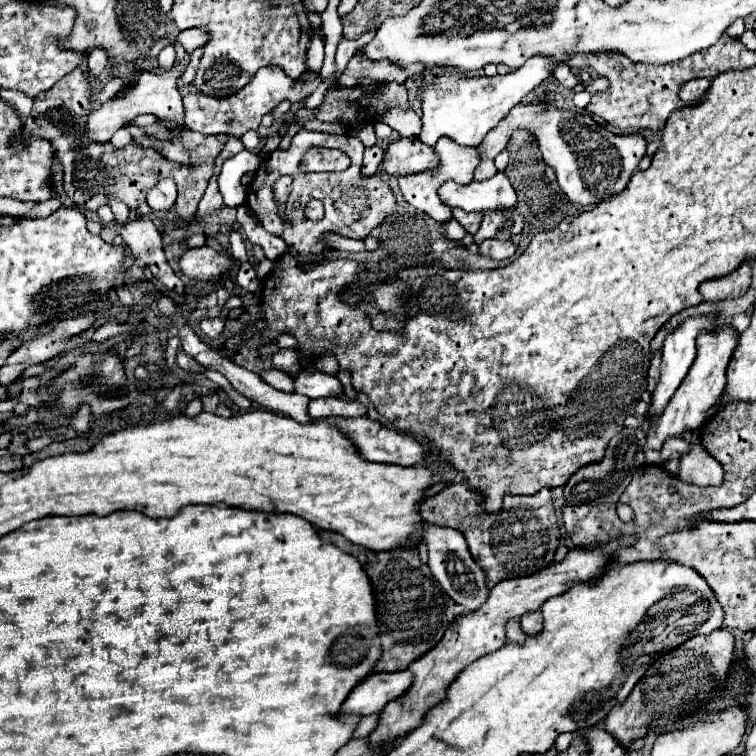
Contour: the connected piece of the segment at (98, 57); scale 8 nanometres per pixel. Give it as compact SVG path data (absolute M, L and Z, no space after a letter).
M95 50L95 52L89 54L85 72L87 72L91 78L97 78L97 76L105 74L107 68L109 68L109 64L107 64L107 54L105 54L103 50Z

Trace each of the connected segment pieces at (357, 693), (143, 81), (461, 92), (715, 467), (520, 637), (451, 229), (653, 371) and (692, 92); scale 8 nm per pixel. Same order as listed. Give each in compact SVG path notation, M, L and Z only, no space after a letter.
M409 670L391 674L375 672L353 688L341 710L345 714L359 714L359 716L381 712L385 704L403 696L411 688L411 684L413 684L413 674Z
M187 52L183 58L175 60L175 66L165 72L165 74L155 74L155 72L143 72L137 84L129 86L121 96L111 98L105 102L101 108L89 114L85 132L89 134L89 140L95 140L97 144L105 144L111 140L111 136L129 120L133 120L137 114L153 114L159 120L183 120L183 102L181 102L181 92L179 92L179 78L183 76L187 64L191 62L191 54Z
M533 56L529 62L525 62L517 72L509 72L505 76L463 76L463 74L441 74L433 80L433 84L423 88L423 130L419 138L435 146L439 138L447 136L453 142L461 146L477 146L487 136L489 130L493 130L507 114L509 110L523 100L525 94L529 94L535 86L539 86L543 80L547 80L553 72L555 60L545 56Z
M693 444L693 450L681 456L681 472L679 480L695 486L721 486L725 470L721 464L705 452L703 446Z
M515 618L515 620L511 620L507 624L507 640L509 642L515 642L515 644L523 644L525 642L525 632L521 630L519 618Z
M449 220L441 226L441 234L447 238L447 240L461 240L467 232L455 222L455 220Z
M659 352L653 356L651 360L651 366L649 366L649 378L647 378L647 390L653 392L653 388L657 386L657 380L659 380L659 364L661 364L661 356Z
M701 78L687 82L687 84L681 88L681 92L679 92L683 104L689 106L689 104L693 104L693 102L697 102L697 100L703 100L703 98L705 98L705 92L709 90L709 84L711 84L709 80L701 80Z

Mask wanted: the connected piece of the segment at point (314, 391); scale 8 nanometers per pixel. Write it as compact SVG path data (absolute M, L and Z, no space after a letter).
M299 370L297 376L293 376L297 394L303 394L307 398L327 398L327 396L339 396L343 386L335 376L323 374L323 372L307 372Z

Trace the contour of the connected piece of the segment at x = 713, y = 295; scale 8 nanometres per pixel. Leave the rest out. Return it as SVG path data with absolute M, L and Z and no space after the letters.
M745 262L727 276L705 280L699 286L699 292L707 302L721 302L721 300L733 300L743 296L749 290L749 284L751 284L751 268Z

